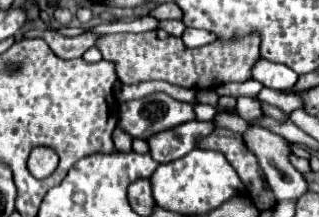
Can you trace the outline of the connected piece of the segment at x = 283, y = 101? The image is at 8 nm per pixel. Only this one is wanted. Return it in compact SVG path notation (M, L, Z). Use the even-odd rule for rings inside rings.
M263 88L259 94L257 94L257 98L259 100L263 100L263 102L269 102L269 104L273 104L273 106L279 106L283 112L291 112L291 110L295 110L295 108L301 108L303 106L303 102L295 96L295 94L291 94L291 92L279 92L279 90L271 90L271 88Z

